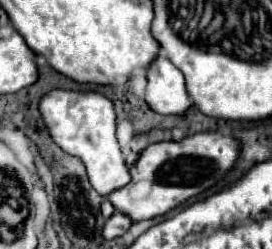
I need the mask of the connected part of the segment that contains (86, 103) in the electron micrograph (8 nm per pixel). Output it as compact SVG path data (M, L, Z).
M51 89L41 97L39 111L53 143L67 155L79 157L87 167L87 177L93 189L101 195L129 183L129 171L115 139L115 105L101 91L71 91Z

